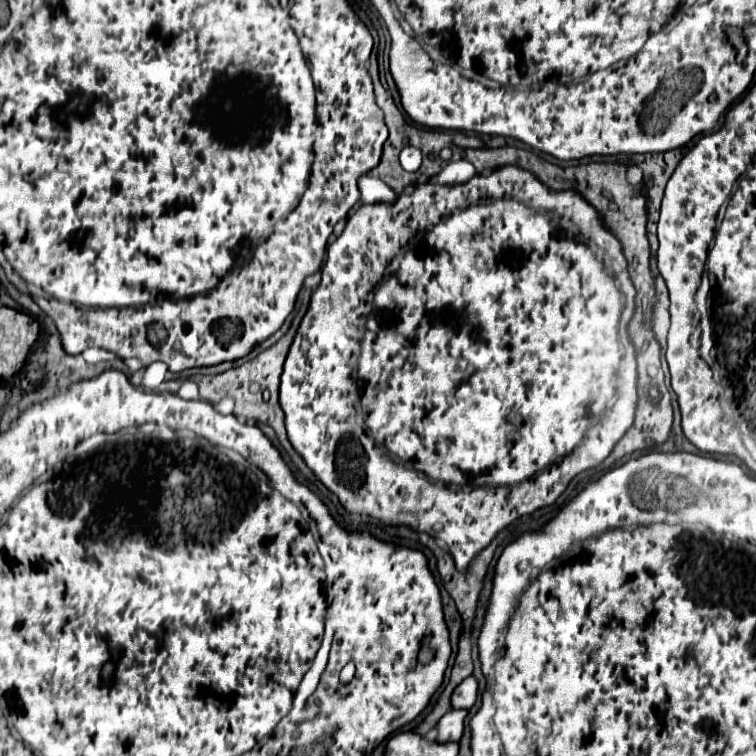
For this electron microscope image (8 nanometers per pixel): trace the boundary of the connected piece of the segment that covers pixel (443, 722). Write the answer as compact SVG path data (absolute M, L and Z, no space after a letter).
M448 711L436 725L438 735L436 741L438 743L446 743L446 741L458 741L462 737L462 729L464 729L464 717L468 715L468 711Z

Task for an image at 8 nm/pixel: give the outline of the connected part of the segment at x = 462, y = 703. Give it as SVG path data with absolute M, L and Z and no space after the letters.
M466 677L452 693L450 707L452 709L470 709L478 695L478 683L474 677Z

